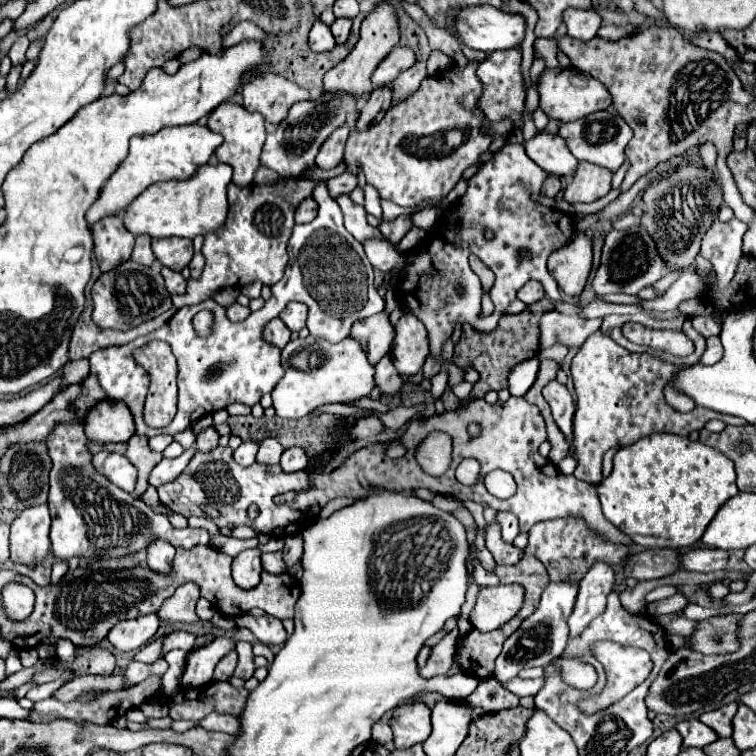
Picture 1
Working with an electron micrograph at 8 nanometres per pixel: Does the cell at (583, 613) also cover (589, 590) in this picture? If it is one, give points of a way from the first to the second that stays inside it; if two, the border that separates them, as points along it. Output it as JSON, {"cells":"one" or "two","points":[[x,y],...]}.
{"cells":"one","points":[[583,602]]}

